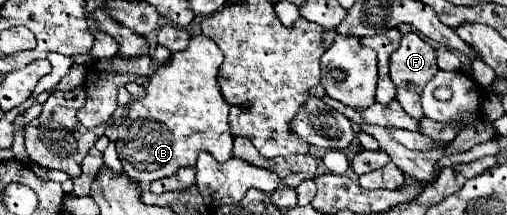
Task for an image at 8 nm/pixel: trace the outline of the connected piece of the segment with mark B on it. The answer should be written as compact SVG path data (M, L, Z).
M194 35L186 47L186 51L180 51L178 55L172 55L172 59L162 65L154 75L150 75L146 83L146 97L132 101L128 109L128 117L122 119L118 125L118 157L124 165L124 173L138 181L138 183L152 183L156 179L166 179L176 175L182 167L194 167L198 153L204 149L218 161L232 159L232 133L228 127L228 103L220 93L216 73L222 65L222 51L218 45L206 37L206 35Z

